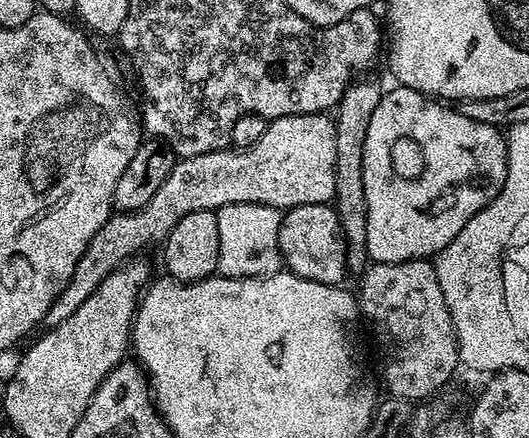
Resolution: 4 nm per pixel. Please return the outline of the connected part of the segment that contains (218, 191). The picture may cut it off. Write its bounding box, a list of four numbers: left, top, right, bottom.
[45,114,337,328]

